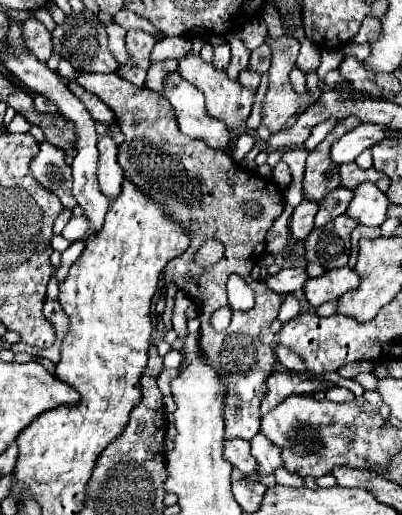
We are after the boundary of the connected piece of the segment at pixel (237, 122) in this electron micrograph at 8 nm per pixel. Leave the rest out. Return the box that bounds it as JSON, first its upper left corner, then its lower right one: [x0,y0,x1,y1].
[177,51,255,131]

